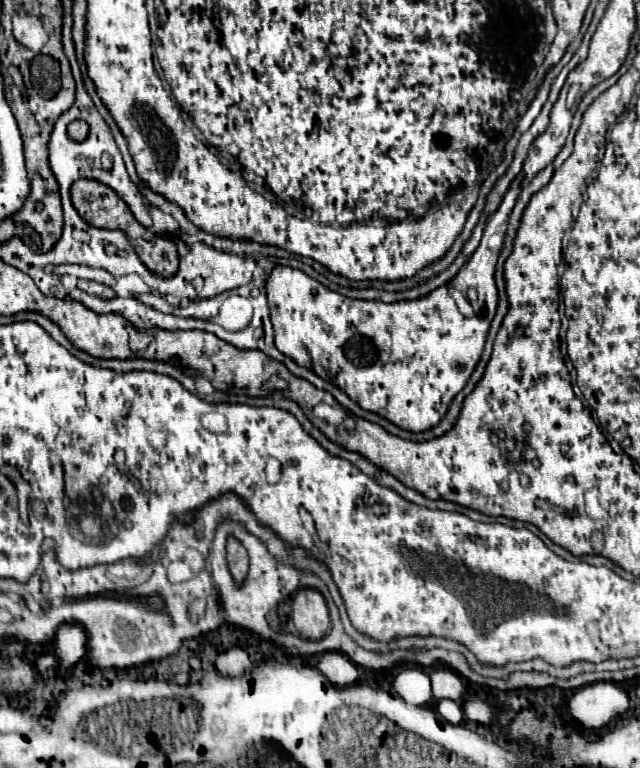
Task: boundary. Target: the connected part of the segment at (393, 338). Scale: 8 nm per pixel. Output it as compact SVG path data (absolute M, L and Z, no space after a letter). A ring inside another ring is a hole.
M516 192L504 196L500 208L490 216L484 228L480 246L458 276L448 286L436 288L418 300L392 304L352 300L328 290L300 270L276 266L266 282L276 348L296 364L336 384L364 410L390 420L398 428L410 432L434 428L448 412L452 398L466 386L482 356L488 328L498 306L494 282L496 260L516 198ZM450 286L468 298L474 308L474 318L464 318L458 312L448 292Z

